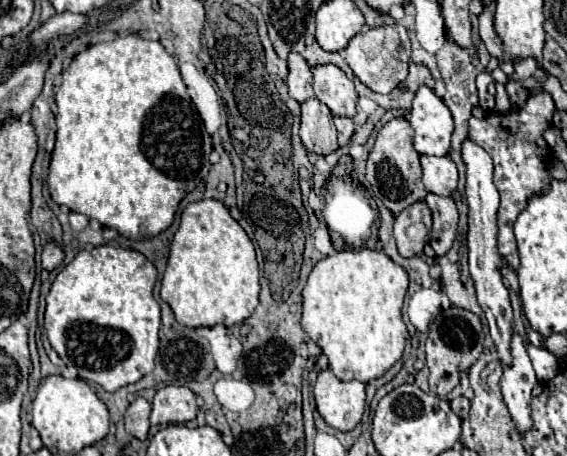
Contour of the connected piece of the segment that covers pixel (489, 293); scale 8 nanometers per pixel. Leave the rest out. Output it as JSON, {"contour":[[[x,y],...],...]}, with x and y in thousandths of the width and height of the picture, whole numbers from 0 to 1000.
{"contour":[[[820,305],[813,322],[817,357],[824,366],[824,445],[827,445],[827,590],[831,607],[838,616],[838,638],[848,678],[855,682],[859,708],[862,708],[862,730],[869,739],[877,779],[887,796],[887,805],[901,805],[901,735],[905,735],[905,678],[898,660],[898,638],[887,625],[884,612],[884,568],[873,542],[873,463],[880,458],[880,423],[869,406],[869,349],[862,336],[845,322],[838,309]]]}

